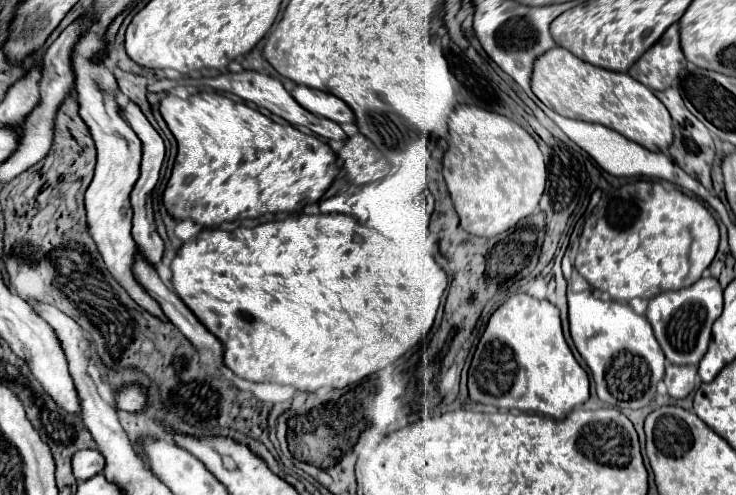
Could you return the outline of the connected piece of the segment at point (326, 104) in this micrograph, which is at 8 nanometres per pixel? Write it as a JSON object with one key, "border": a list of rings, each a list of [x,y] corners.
{"border":[[[297,85],[291,95],[301,107],[305,107],[313,115],[327,117],[327,119],[331,119],[339,125],[353,123],[353,111],[341,99],[337,99],[335,95],[315,91],[315,89],[309,89],[305,85]]]}

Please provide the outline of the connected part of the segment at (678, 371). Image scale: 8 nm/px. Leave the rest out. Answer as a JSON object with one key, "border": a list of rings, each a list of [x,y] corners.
{"border":[[[667,363],[663,381],[673,399],[683,399],[693,391],[695,377],[697,377],[697,367],[675,367],[673,363]]]}

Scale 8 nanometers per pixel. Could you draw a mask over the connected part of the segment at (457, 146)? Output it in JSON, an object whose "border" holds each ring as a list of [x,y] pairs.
{"border":[[[459,105],[449,117],[449,149],[443,157],[443,177],[453,199],[453,207],[461,219],[461,227],[475,237],[495,237],[529,217],[543,195],[547,169],[535,139],[511,119],[485,111],[475,105]]]}

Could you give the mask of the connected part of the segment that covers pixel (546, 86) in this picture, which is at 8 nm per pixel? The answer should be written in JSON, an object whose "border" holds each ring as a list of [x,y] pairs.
{"border":[[[553,47],[535,59],[531,89],[555,113],[615,129],[649,151],[663,151],[673,141],[671,115],[651,89],[631,79],[627,73],[615,73],[585,63],[567,49]]]}

